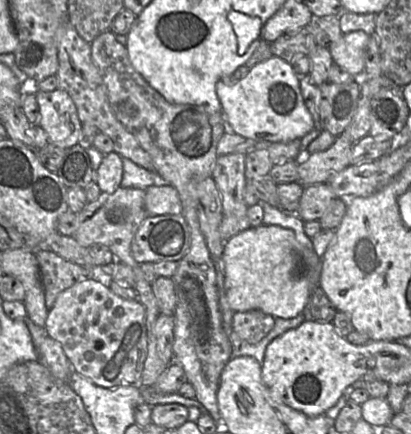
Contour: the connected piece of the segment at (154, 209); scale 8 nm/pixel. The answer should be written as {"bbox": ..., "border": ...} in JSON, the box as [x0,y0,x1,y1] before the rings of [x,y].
{"bbox":[145,184,182,216],"border":[[[170,184],[149,186],[145,189],[145,209],[148,216],[181,214],[182,203],[178,191]]]}

